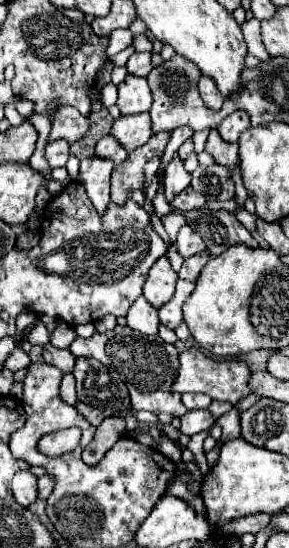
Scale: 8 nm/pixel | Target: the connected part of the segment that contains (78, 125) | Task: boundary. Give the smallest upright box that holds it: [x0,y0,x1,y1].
[50,107,90,143]

